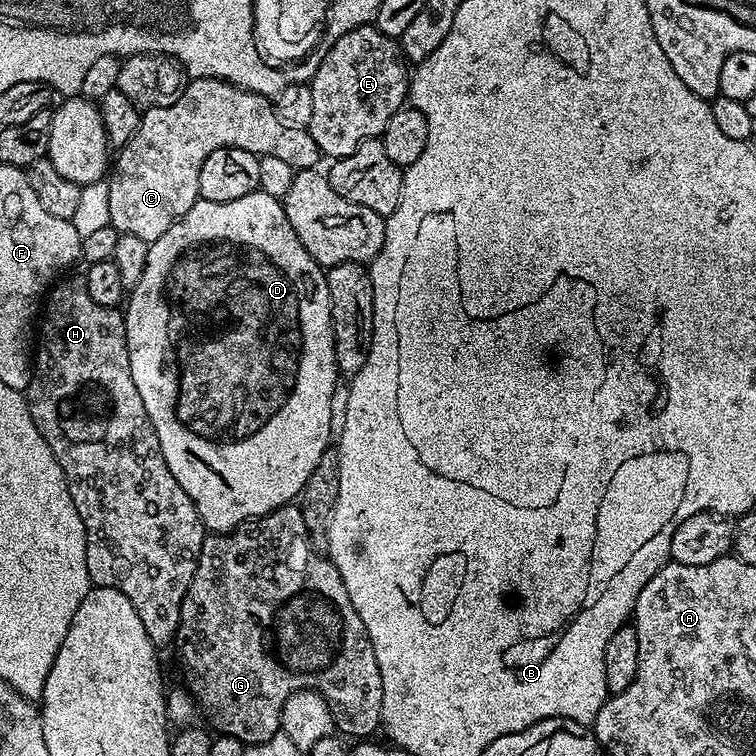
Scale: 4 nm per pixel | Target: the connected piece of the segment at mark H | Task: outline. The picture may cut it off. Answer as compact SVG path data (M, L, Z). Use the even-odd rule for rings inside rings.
M64 278L49 291L46 303L42 308L42 319L38 324L38 347L34 352L34 367L32 383L26 389L28 409L42 434L42 438L50 446L50 450L58 458L62 470L68 476L70 498L74 498L74 506L78 510L78 518L82 518L84 528L88 531L88 545L86 546L86 570L89 581L97 588L113 588L126 598L138 610L138 618L142 618L142 626L146 626L146 634L150 634L150 642L157 646L172 644L182 614L182 598L186 598L186 590L194 578L194 570L198 566L198 558L202 550L202 542L206 535L203 522L200 521L198 510L178 486L178 478L170 474L170 466L166 466L166 458L162 458L162 450L158 446L158 434L150 422L150 414L146 414L146 406L142 406L142 394L138 394L138 386L134 386L134 374L130 374L130 354L126 344L128 326L126 316L120 308L98 306L94 298L86 290L83 279L68 280Z

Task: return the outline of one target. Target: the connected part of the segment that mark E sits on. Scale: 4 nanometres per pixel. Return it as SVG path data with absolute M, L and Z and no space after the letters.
M372 24L350 30L327 45L310 81L314 114L310 114L307 127L314 142L318 142L321 157L354 154L362 142L383 137L386 122L408 100L410 68L408 72L407 66L399 43Z

